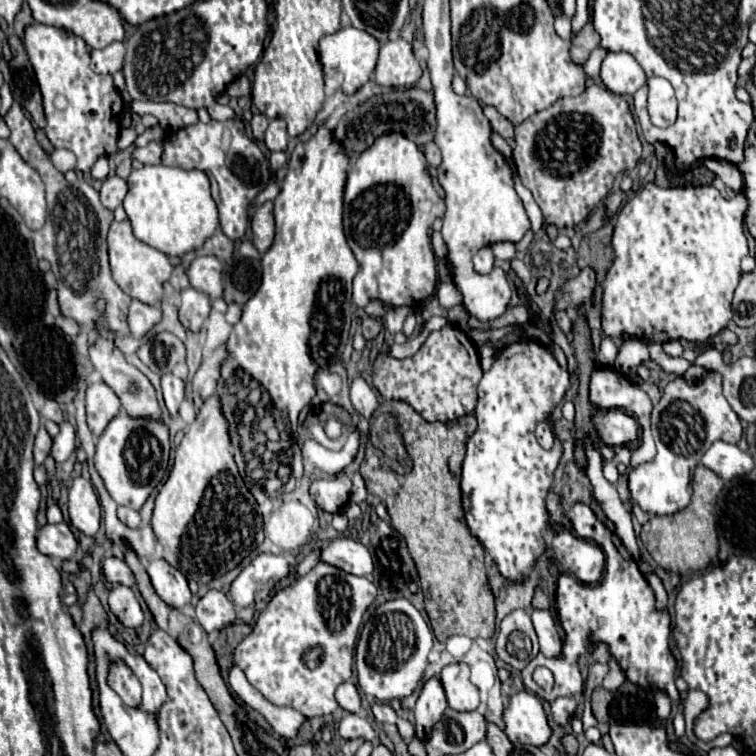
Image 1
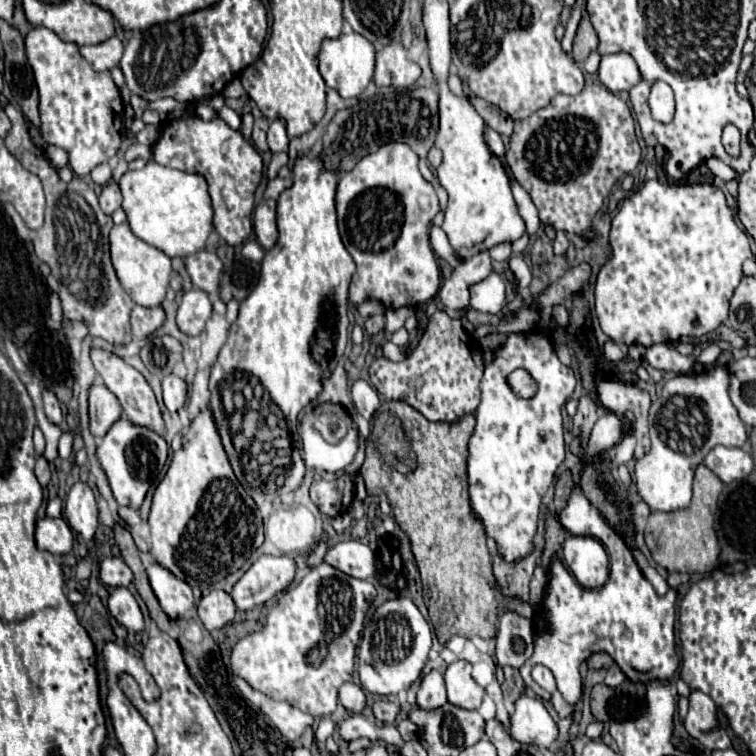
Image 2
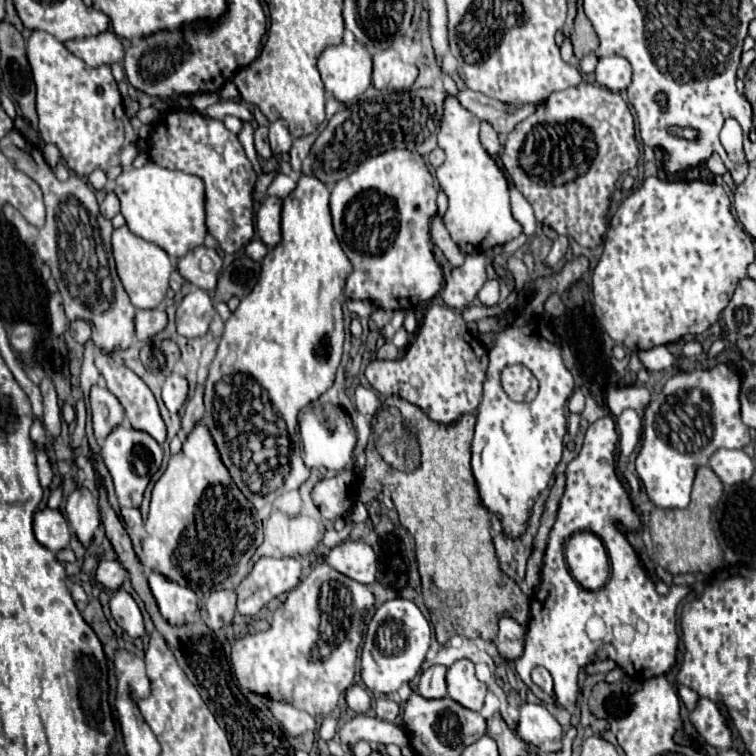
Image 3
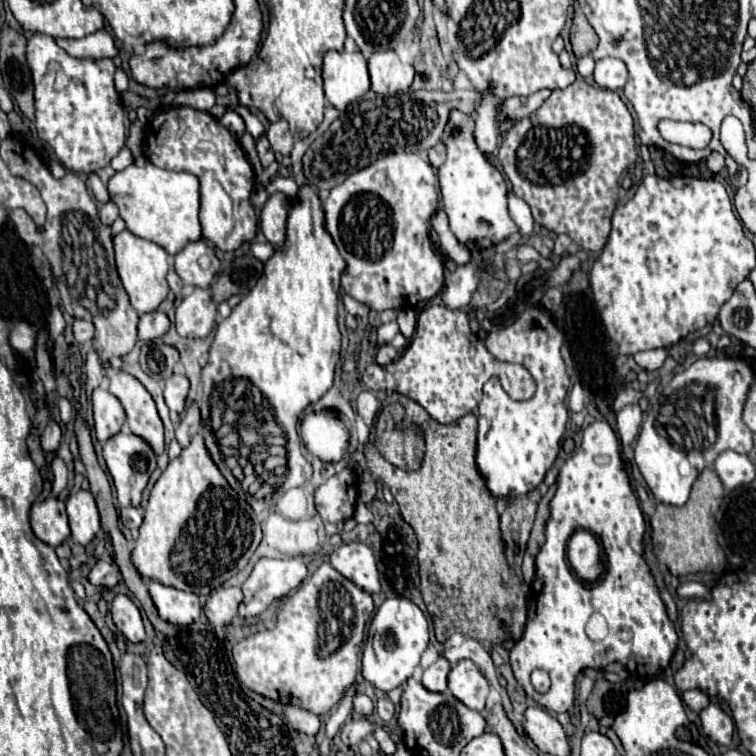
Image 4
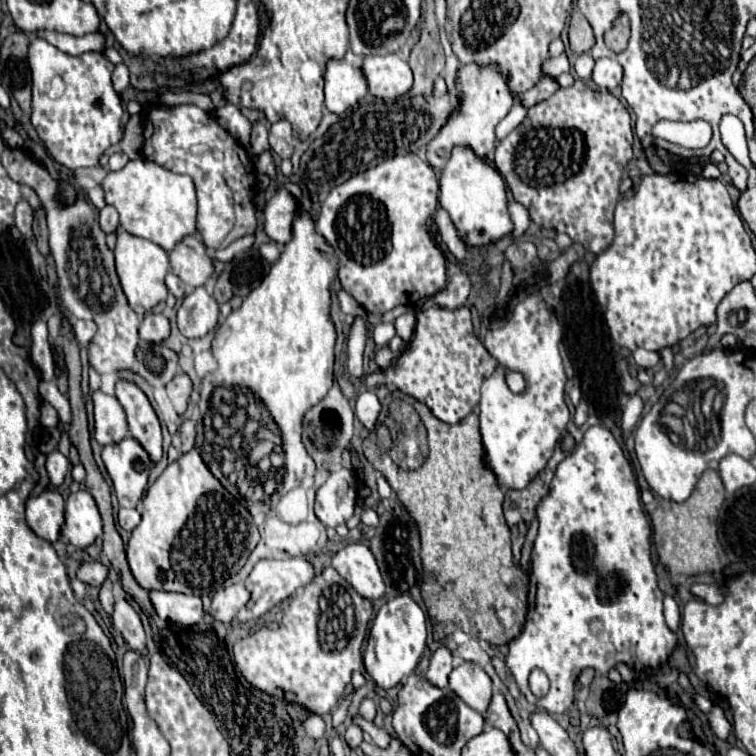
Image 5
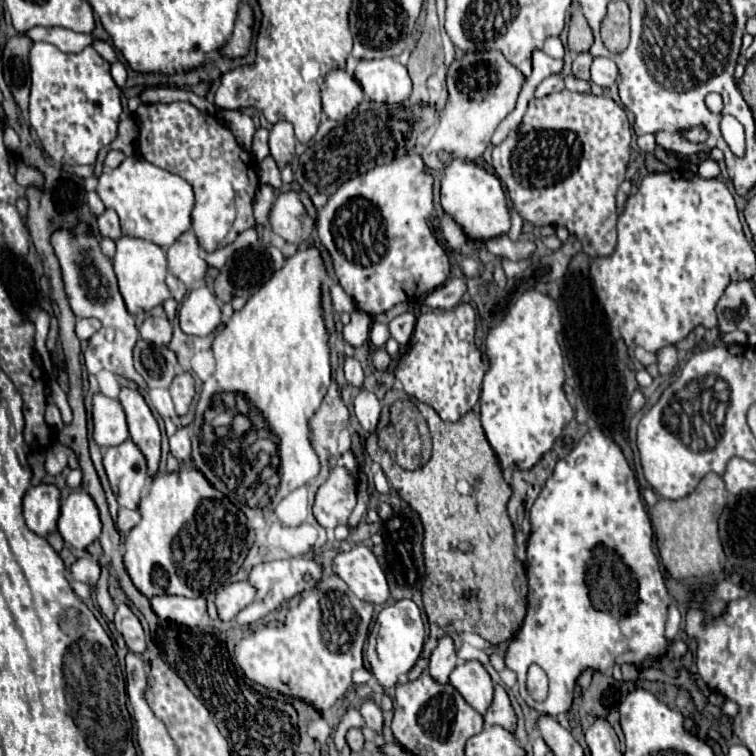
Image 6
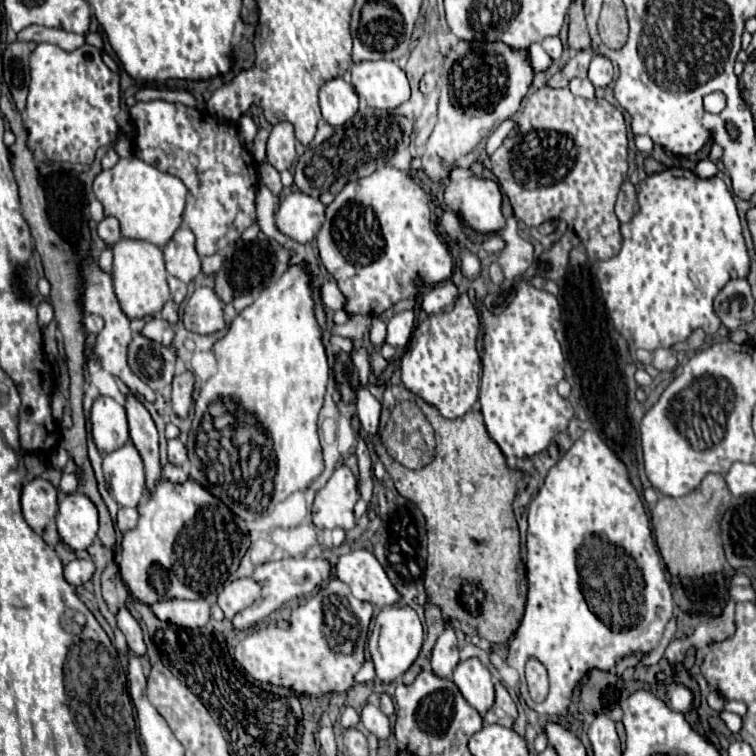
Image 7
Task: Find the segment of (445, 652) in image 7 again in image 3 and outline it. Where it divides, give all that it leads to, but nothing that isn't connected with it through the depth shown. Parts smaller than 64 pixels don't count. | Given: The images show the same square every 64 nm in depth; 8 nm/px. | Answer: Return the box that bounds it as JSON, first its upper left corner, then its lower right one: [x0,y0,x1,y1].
[418,666,446,698]

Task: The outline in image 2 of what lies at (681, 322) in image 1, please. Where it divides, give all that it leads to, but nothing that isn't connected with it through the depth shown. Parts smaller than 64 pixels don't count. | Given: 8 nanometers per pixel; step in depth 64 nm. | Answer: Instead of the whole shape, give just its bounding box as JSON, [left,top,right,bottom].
[594,180,752,346]

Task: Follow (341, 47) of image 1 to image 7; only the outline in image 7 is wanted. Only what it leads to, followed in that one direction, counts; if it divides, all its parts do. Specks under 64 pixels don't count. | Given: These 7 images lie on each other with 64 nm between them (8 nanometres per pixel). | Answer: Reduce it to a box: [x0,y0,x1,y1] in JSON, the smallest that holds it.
[320,78,358,126]

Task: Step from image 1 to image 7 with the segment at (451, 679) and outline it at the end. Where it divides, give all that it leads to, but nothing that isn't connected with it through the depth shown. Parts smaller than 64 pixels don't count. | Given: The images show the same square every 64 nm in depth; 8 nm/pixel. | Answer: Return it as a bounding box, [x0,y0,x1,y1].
[452,658,494,716]

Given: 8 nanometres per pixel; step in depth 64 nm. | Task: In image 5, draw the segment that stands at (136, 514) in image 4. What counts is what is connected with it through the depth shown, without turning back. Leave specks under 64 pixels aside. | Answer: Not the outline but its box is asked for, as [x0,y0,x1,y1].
[118,508,140,532]

